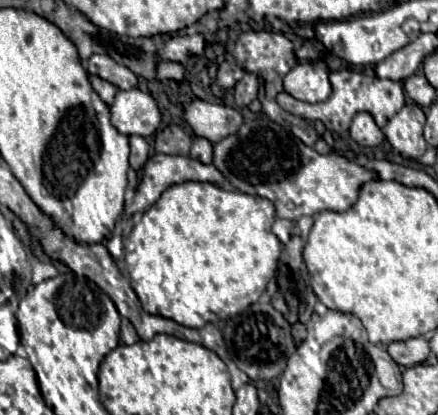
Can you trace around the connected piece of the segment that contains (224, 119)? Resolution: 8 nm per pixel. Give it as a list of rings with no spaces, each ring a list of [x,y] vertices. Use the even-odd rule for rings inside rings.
[[[195,99],[189,105],[185,119],[199,137],[205,137],[213,143],[219,143],[227,135],[237,133],[237,129],[243,125],[243,115],[237,109],[207,103],[201,99]]]

